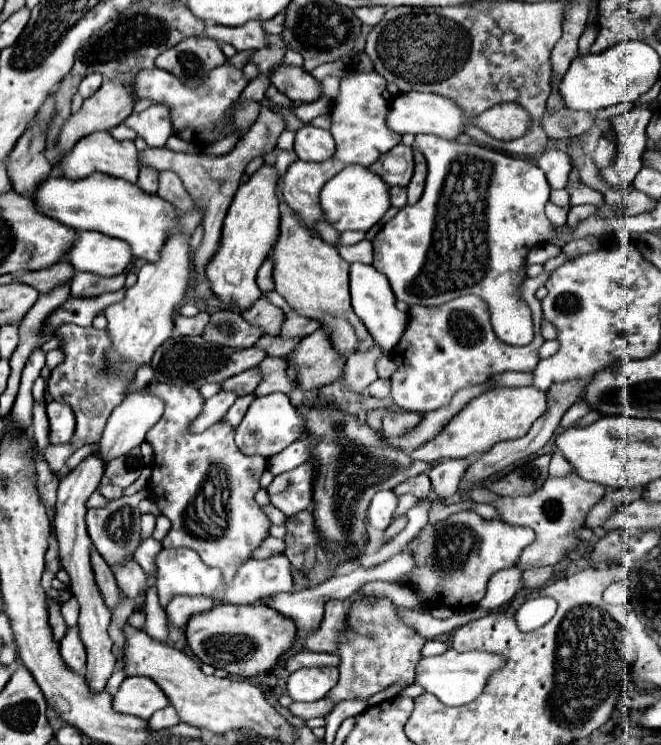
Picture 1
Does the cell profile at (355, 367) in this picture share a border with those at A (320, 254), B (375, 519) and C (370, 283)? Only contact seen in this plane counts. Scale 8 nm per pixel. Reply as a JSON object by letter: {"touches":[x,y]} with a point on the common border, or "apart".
{"A":{"touches":[361,350]},"B":"apart","C":{"touches":[380,347]}}

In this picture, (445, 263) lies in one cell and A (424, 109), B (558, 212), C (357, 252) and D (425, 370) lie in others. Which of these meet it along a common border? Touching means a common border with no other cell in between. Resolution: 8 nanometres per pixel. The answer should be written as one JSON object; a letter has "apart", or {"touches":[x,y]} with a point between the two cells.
{"A":{"touches":[436,135]},"B":{"touches":[547,216]},"C":{"touches":[372,251]},"D":{"touches":[489,312]}}

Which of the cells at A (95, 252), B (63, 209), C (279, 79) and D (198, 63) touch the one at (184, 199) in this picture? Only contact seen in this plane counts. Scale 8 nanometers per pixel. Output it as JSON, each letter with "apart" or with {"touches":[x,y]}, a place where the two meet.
{"A":"apart","B":{"touches":[167,201]},"C":"apart","D":"apart"}

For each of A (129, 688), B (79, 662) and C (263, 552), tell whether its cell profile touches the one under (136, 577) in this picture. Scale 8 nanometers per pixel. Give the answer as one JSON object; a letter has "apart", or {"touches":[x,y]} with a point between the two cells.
{"A":"apart","B":"apart","C":"apart"}

